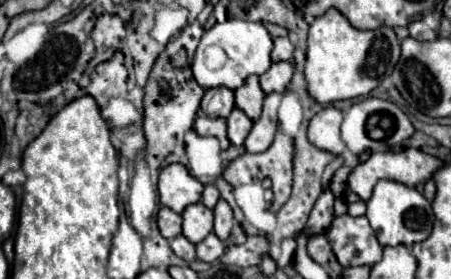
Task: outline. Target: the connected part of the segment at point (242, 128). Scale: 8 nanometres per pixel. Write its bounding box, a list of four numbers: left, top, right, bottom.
[227,109,253,147]

